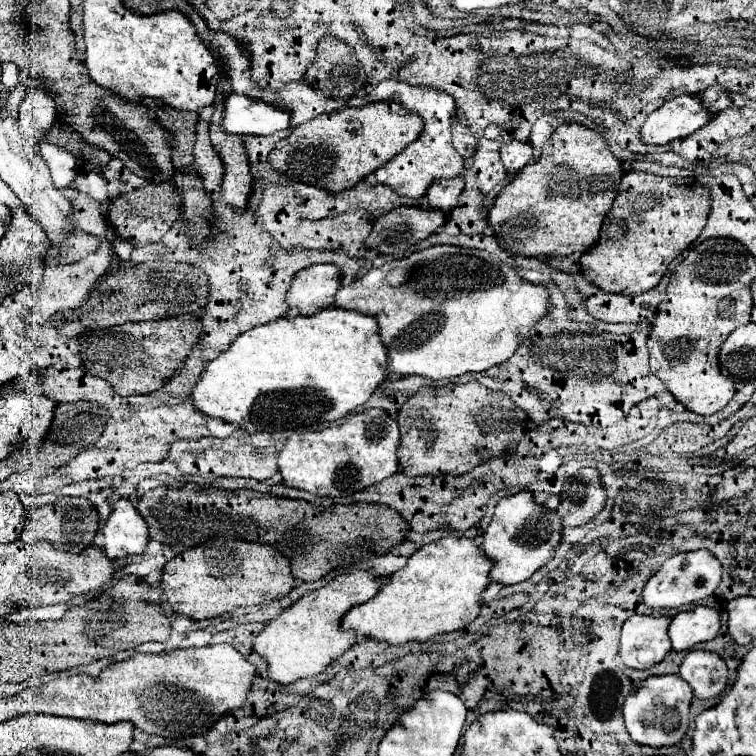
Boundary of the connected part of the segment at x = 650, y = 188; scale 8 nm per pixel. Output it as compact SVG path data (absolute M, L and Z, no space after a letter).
M628 171L622 177L612 209L606 213L598 243L580 257L580 271L588 283L596 283L602 291L636 295L644 293L662 279L670 261L674 261L704 229L708 219L708 191L694 177L658 177L650 173Z

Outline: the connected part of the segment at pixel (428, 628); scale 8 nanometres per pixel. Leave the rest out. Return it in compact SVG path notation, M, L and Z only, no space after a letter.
M446 537L428 543L412 553L406 567L390 575L370 601L354 605L340 627L370 639L384 639L384 643L430 641L436 635L458 631L478 617L480 595L490 583L490 569L492 561L472 539Z

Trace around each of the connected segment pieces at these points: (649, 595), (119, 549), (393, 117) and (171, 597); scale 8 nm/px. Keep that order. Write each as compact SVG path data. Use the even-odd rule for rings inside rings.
M698 549L698 551L678 553L670 559L666 559L662 563L662 567L646 581L640 597L642 597L644 605L648 605L652 609L688 605L688 603L700 601L704 597L710 597L720 583L720 575L722 575L722 565L710 551Z
M118 499L114 503L114 509L100 531L104 535L104 551L110 559L140 555L150 539L148 525L130 499Z
M368 103L360 109L322 113L304 125L298 125L288 137L276 143L268 155L268 163L274 171L284 173L294 181L314 185L328 193L340 193L388 163L412 143L420 131L422 119L400 103Z
M210 539L204 545L186 549L164 565L164 591L170 607L176 613L192 619L210 619L230 613L238 607L260 605L264 601L286 597L296 579L290 571L290 561L268 545L230 539Z

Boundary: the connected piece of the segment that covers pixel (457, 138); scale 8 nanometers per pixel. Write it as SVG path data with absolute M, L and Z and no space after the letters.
M456 119L454 125L452 125L452 141L454 141L454 147L456 151L460 151L462 157L472 157L474 155L474 149L476 149L476 139L474 135Z

